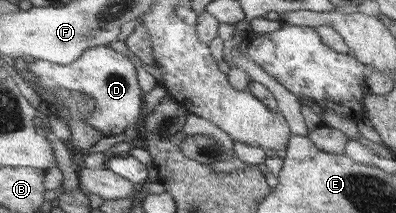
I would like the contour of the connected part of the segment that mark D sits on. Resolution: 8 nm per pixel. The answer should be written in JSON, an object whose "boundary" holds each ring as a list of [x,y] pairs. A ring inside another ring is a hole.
{"boundary":[[[108,46],[91,47],[69,66],[58,65],[50,61],[39,59],[29,63],[30,71],[40,81],[43,89],[77,90],[83,94],[93,96],[97,105],[95,111],[87,117],[87,122],[105,135],[121,136],[127,127],[136,127],[141,113],[143,113],[143,91],[137,81],[137,69],[128,57]]]}

